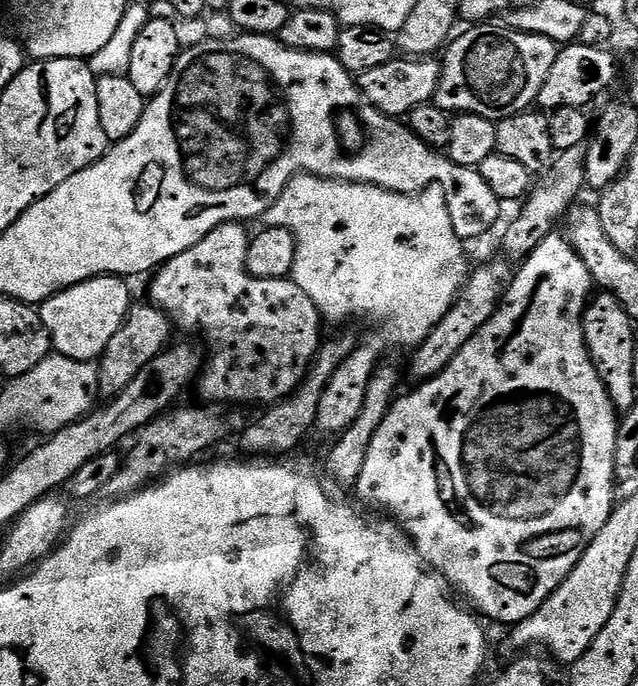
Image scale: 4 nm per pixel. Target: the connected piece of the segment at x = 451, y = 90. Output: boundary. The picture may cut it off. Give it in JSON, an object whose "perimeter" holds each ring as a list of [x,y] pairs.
{"perimeter":[[[480,24],[469,27],[472,28],[469,32],[462,33],[463,31],[461,31],[443,49],[440,81],[434,102],[444,112],[449,114],[474,114],[475,116],[485,117],[487,120],[499,122],[515,113],[527,111],[535,103],[542,90],[543,83],[546,82],[547,75],[550,74],[551,67],[557,60],[559,47],[552,39],[545,36],[534,35],[531,32],[514,31],[506,26],[500,28],[494,25]]]}

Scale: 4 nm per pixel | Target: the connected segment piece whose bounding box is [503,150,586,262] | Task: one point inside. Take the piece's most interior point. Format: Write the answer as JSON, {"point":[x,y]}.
{"point":[544,207]}

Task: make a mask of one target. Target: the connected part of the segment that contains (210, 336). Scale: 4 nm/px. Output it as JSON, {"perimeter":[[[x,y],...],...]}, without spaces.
{"perimeter":[[[240,222],[220,224],[202,242],[155,269],[151,303],[162,309],[177,329],[184,332],[204,331],[208,343],[206,359],[198,377],[201,401],[212,406],[224,404],[264,404],[271,406],[285,400],[304,381],[320,351],[322,317],[318,306],[290,278],[267,280],[252,275],[248,266],[250,232]]]}

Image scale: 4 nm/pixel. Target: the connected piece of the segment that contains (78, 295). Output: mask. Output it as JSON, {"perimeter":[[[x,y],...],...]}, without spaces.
{"perimeter":[[[96,276],[54,294],[39,305],[40,317],[50,334],[53,349],[66,358],[99,361],[134,303],[134,297],[124,284],[127,283],[118,276]]]}

